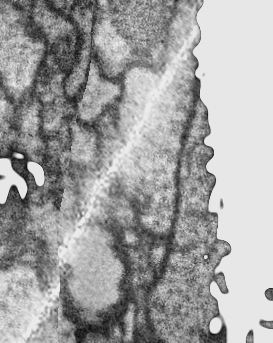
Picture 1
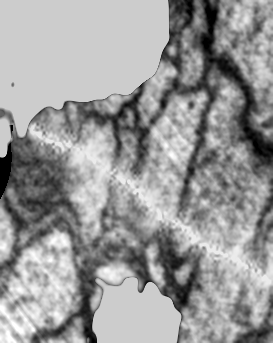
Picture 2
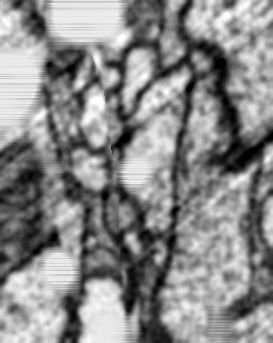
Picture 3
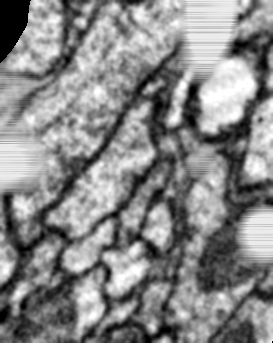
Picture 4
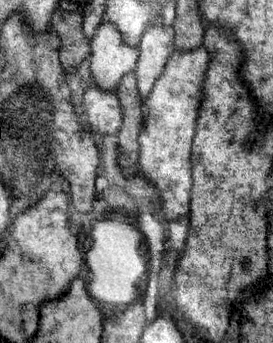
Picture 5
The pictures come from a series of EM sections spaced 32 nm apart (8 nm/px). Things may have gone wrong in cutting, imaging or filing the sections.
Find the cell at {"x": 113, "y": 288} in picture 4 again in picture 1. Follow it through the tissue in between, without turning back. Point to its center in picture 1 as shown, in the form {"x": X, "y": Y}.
{"x": 93, "y": 94}

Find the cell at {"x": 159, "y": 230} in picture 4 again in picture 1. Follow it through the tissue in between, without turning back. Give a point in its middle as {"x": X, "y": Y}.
{"x": 79, "y": 145}

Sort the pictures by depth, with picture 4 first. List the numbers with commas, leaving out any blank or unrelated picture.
4, 2, 5, 3, 1

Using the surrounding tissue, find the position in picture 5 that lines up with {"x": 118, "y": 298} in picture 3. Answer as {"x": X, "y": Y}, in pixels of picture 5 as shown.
{"x": 129, "y": 242}

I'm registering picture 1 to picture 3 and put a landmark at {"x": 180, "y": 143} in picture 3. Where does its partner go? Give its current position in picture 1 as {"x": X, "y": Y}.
{"x": 185, "y": 140}

